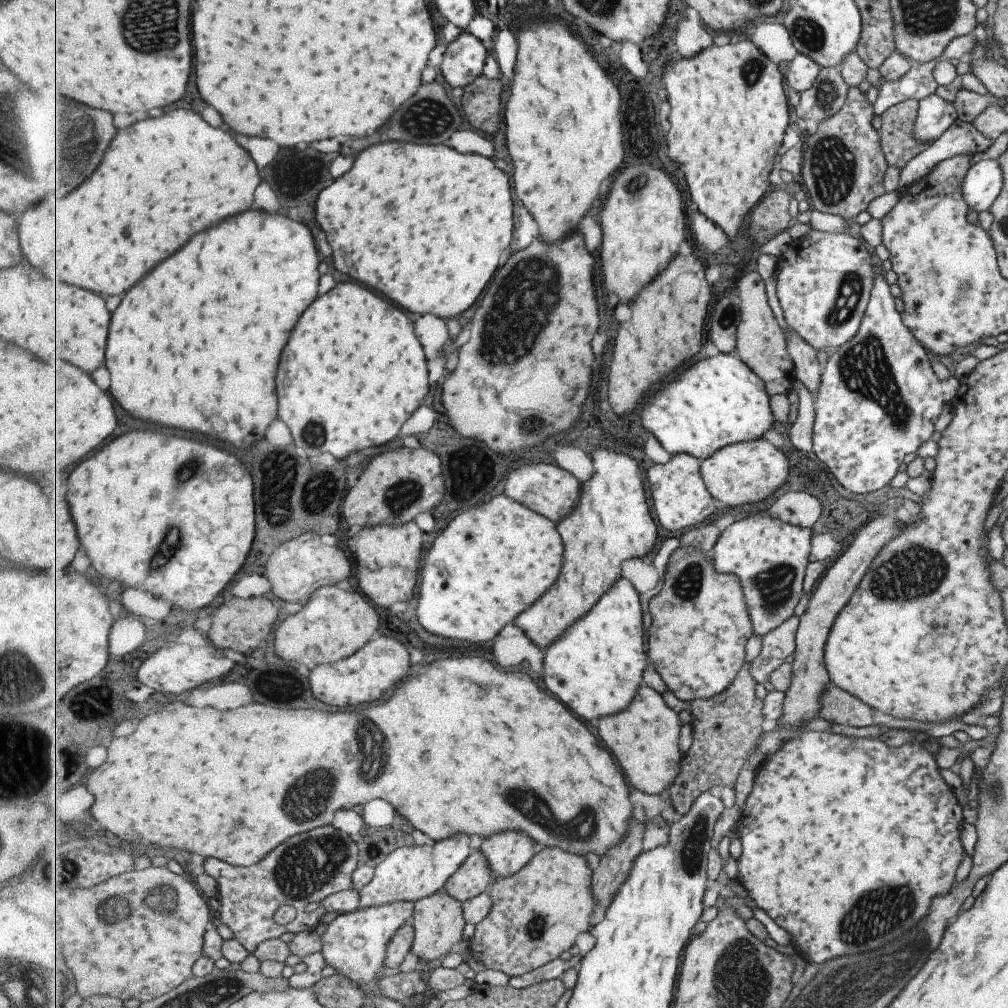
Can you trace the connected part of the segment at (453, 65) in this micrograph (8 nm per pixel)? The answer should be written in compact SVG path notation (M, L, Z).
M462 32L444 54L441 65L446 82L453 88L471 86L484 74L484 66L490 51L471 33Z

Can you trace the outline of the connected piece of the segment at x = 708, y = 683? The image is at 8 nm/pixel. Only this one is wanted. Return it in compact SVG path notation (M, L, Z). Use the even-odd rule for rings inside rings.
M680 546L669 557L662 590L649 600L652 625L649 628L649 660L673 694L685 702L712 699L728 690L746 662L746 646L754 636L754 626L737 575L719 572L701 549Z

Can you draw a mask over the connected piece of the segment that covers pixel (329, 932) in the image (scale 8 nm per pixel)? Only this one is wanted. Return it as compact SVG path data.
M403 901L380 907L359 908L357 911L338 915L322 934L321 954L325 964L333 967L342 977L358 984L367 994L367 998L369 994L379 996L379 980L383 978L381 970L386 966L389 943L401 927L413 922L415 911L415 903Z

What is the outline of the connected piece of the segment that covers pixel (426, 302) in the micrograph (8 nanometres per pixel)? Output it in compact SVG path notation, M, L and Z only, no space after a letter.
M385 142L367 148L349 174L321 192L316 200L317 222L333 246L339 272L373 286L413 314L453 318L467 312L485 292L495 272L509 260L505 254L515 234L515 202L511 182L493 160L459 154L449 146L417 146Z

